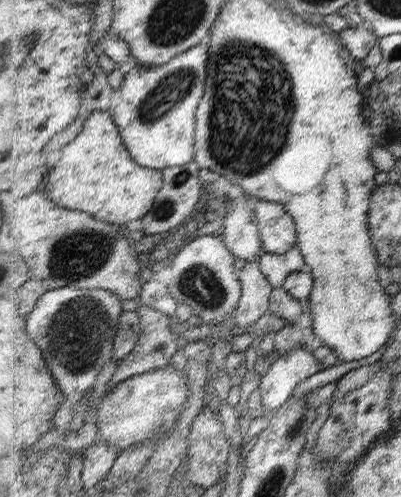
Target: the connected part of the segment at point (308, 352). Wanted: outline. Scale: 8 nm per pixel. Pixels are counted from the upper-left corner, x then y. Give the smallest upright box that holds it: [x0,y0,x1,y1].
[254,347,324,417]

